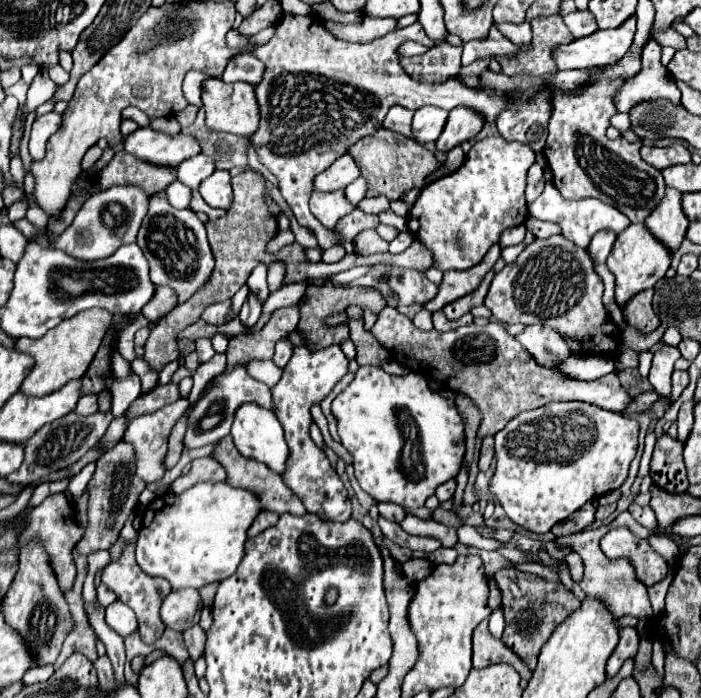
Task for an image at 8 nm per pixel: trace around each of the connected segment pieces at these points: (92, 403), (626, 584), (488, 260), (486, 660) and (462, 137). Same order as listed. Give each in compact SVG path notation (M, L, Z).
M81 396L81 400L77 402L75 412L79 416L89 416L97 412L97 396Z
M619 514L607 526L601 526L601 528L595 528L595 530L583 530L583 532L577 532L577 534L567 536L567 538L557 538L557 542L559 542L559 546L569 544L571 550L575 550L583 558L585 576L581 580L581 588L587 596L603 600L603 604L609 608L609 612L613 612L613 616L631 614L631 616L647 620L649 616L653 616L653 610L651 610L651 604L649 604L649 598L647 598L647 588L637 580L637 576L633 572L633 566L627 560L609 560L607 556L603 556L603 552L599 548L599 540L611 528L617 528L617 526L627 526L635 536L641 536L641 538L647 538L651 534L651 530L643 528L635 518L621 518L621 514Z
M493 244L493 248L489 248L489 252L485 254L485 260L481 260L481 264L467 268L465 272L445 272L443 282L439 286L439 294L431 302L427 302L425 308L431 312L437 312L443 306L473 292L481 284L485 274L493 268L493 264L499 260L499 256L501 256L501 248L499 248L499 244Z
M483 620L473 632L473 668L485 668L489 664L511 664L523 680L531 678L531 670L501 640L491 636L487 620Z
M453 108L449 112L449 118L445 122L445 128L441 132L441 136L437 138L435 146L439 152L449 152L451 148L463 144L465 140L473 138L479 134L479 130L483 128L485 120L481 120L481 116L469 108Z

